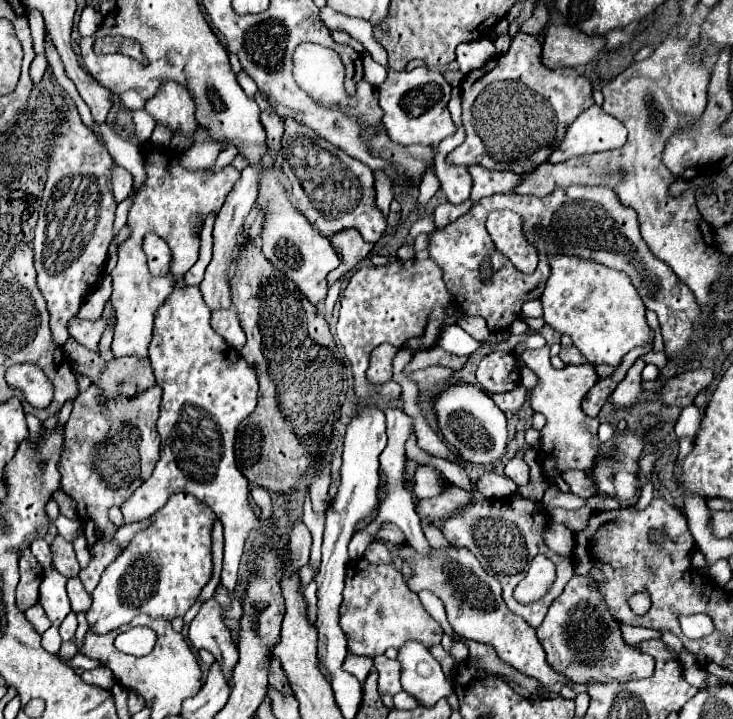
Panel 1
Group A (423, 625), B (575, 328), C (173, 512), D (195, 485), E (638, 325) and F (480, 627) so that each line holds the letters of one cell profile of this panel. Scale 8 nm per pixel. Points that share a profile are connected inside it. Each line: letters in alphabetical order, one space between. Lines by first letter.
A
B E
C
D
F

